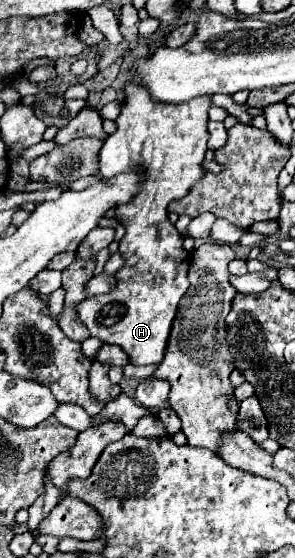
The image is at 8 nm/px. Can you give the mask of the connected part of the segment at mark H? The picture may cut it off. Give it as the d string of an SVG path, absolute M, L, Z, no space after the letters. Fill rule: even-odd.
M128 82L124 92L124 106L116 118L118 132L108 136L100 150L98 176L110 180L132 168L140 168L144 178L140 180L134 200L114 208L118 224L126 228L124 238L118 242L124 266L114 274L116 286L108 294L82 300L80 306L76 306L76 314L90 330L90 336L120 346L128 354L130 364L156 366L164 358L178 302L190 286L186 280L190 254L182 248L184 236L168 220L166 208L172 200L184 198L192 184L204 178L206 168L202 162L208 150L206 122L210 98L202 96L186 104L154 102L146 88L134 82Z

